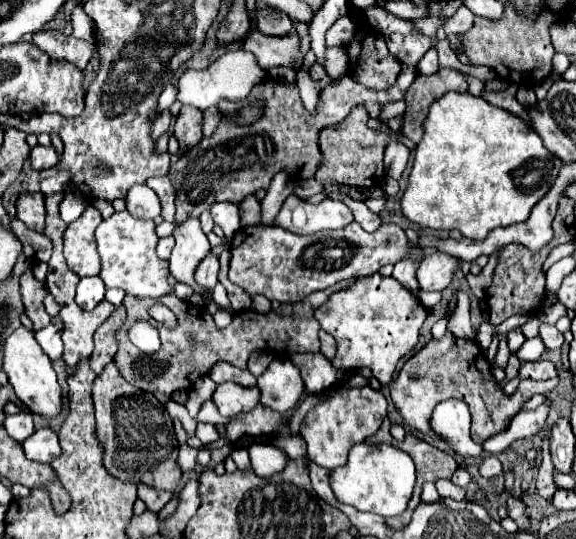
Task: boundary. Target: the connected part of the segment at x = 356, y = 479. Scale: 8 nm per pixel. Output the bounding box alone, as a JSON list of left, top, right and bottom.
[330,443,416,517]

